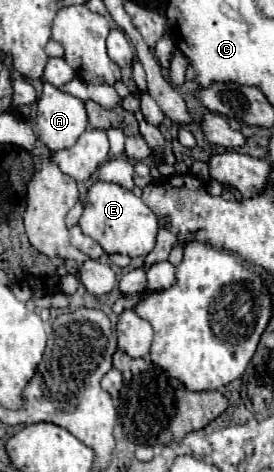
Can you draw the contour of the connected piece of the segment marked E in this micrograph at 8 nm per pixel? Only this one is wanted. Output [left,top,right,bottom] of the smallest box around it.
[80,182,158,258]

